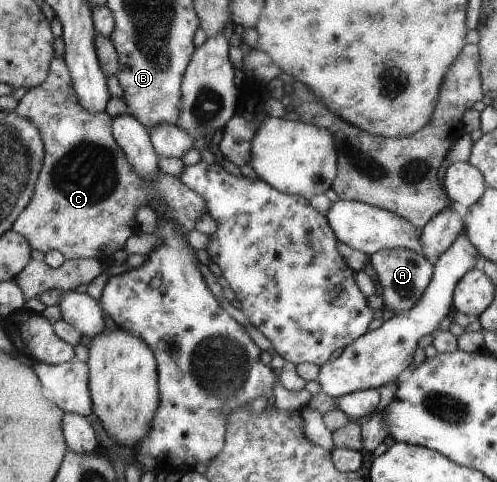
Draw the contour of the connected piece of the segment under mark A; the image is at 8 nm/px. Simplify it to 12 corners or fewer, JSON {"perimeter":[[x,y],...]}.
{"perimeter":[[403,248],[368,256],[382,307],[407,314],[432,281],[434,264]]}

